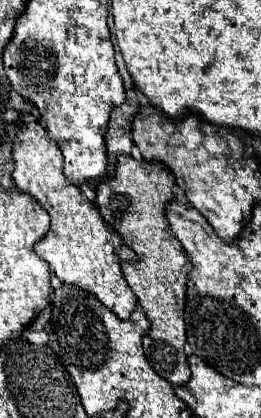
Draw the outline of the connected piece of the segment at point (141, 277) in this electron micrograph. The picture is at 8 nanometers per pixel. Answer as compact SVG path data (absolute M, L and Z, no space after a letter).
M120 156L116 174L96 188L96 202L104 222L138 254L138 264L124 262L124 276L150 320L150 330L142 340L144 354L164 380L172 386L184 386L190 380L184 352L184 304L192 262L166 222L166 206L174 200L174 186L174 174L162 162L136 162L132 156Z

